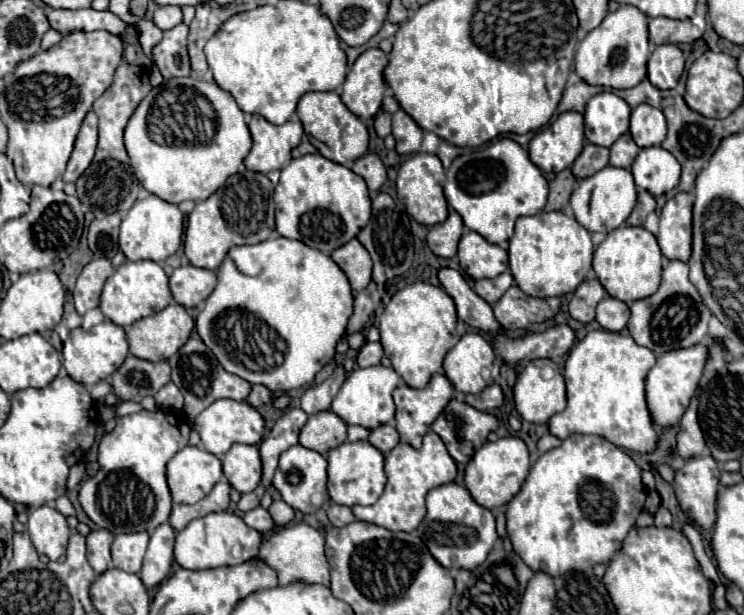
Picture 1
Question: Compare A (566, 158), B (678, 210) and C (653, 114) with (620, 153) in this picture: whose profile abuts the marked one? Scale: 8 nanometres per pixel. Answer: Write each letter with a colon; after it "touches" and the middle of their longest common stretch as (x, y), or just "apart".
A: apart
B: apart
C: touches (634, 140)

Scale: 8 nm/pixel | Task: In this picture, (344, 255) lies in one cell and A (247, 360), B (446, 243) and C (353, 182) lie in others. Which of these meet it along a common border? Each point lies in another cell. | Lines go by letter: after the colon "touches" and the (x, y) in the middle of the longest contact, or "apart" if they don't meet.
A: touches (343, 274)
B: apart
C: touches (341, 246)

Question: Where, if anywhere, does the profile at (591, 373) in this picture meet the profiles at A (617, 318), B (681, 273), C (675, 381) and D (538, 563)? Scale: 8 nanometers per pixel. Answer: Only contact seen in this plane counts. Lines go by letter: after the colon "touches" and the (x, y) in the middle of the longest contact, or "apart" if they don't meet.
A: touches (611, 331)
B: touches (641, 345)
C: touches (645, 396)
D: touches (593, 434)

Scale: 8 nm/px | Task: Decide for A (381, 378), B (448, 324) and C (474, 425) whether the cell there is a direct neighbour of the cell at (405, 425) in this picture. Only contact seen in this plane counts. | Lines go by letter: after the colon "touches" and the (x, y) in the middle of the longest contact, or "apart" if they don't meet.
A: touches (394, 402)
B: touches (424, 386)
C: touches (441, 412)

